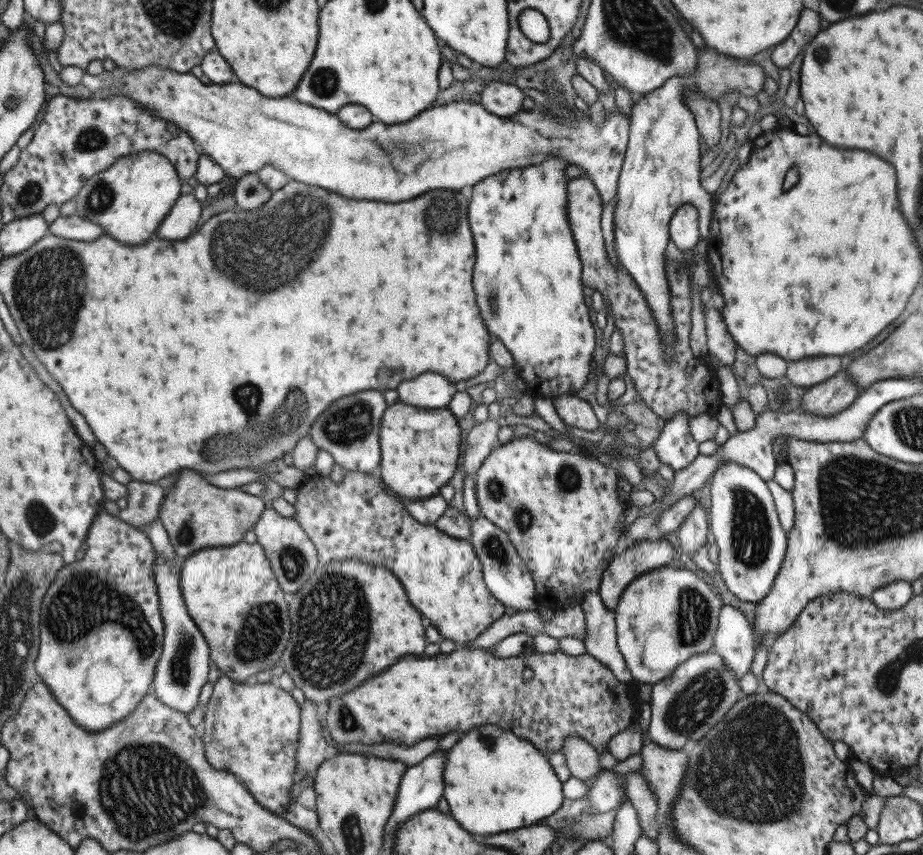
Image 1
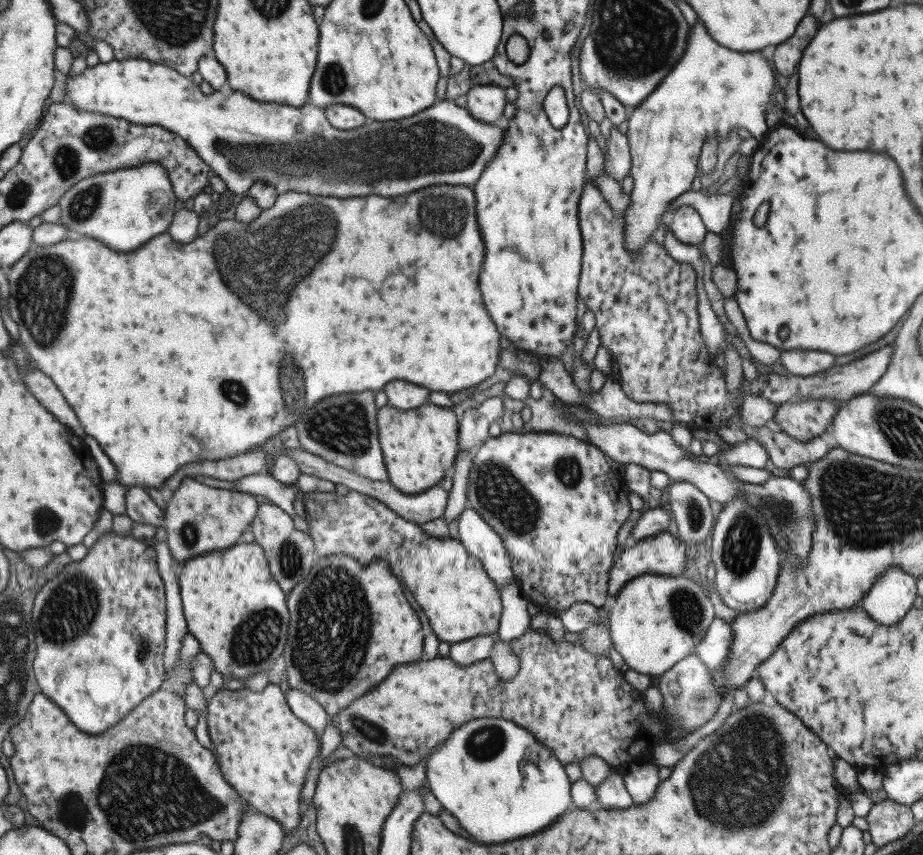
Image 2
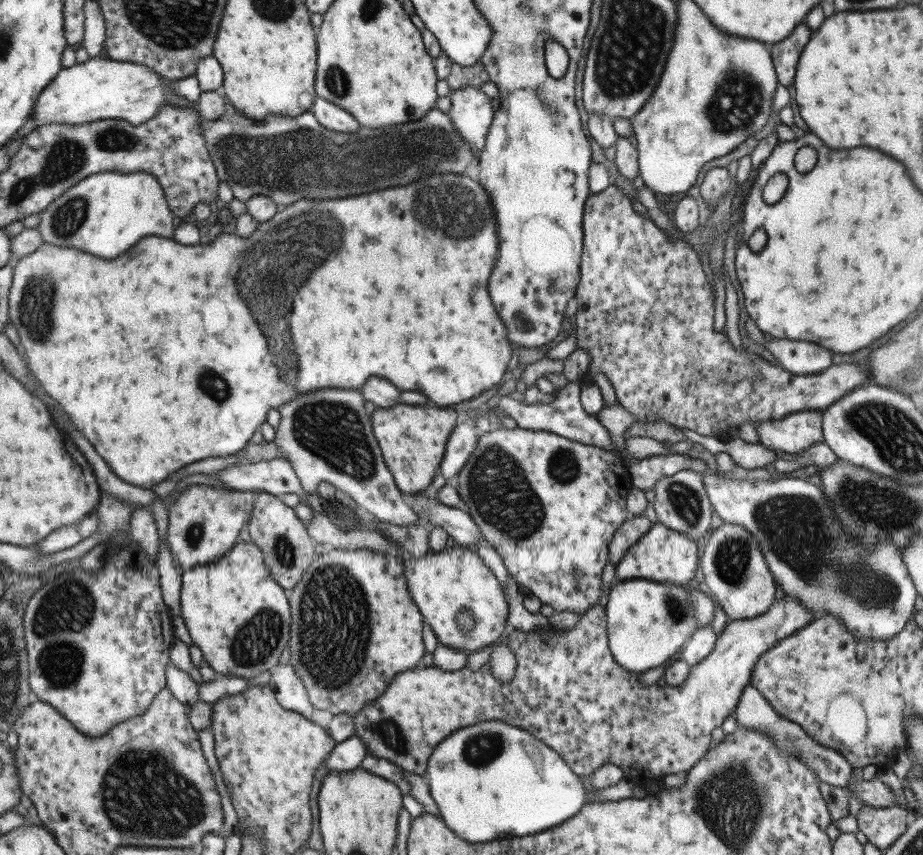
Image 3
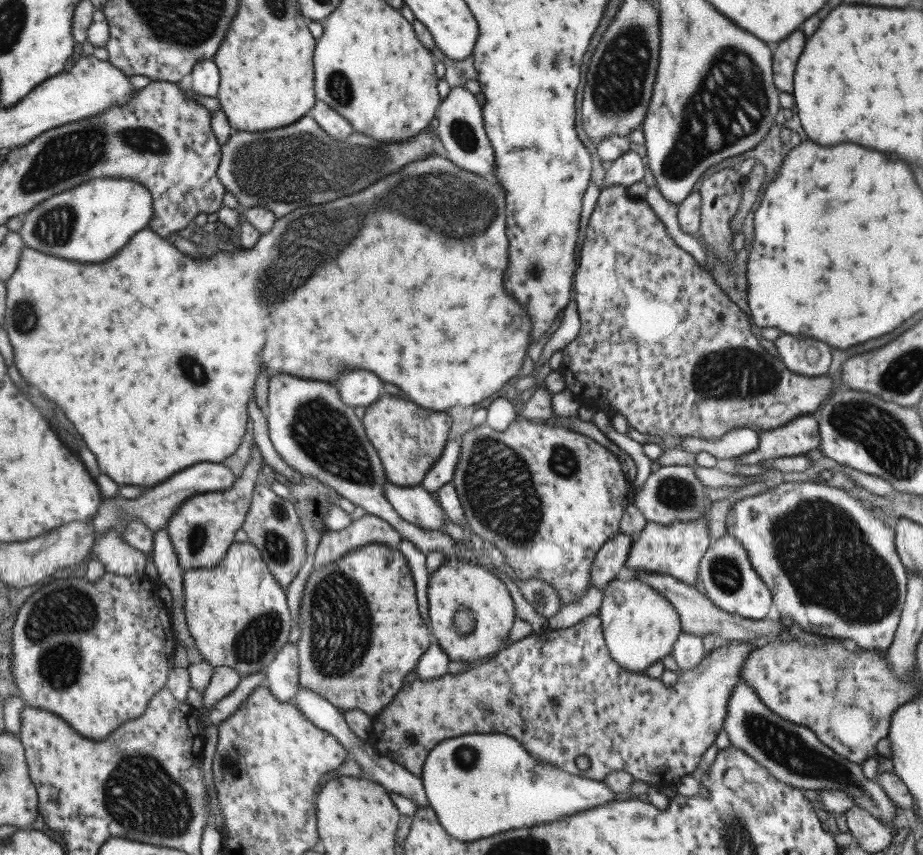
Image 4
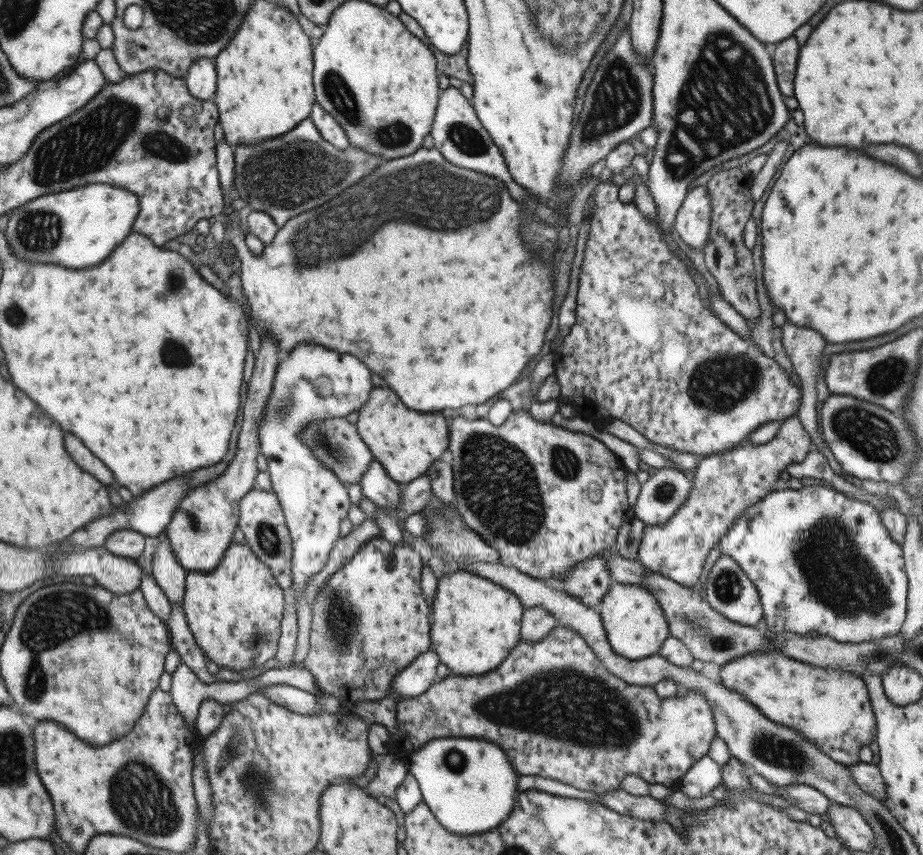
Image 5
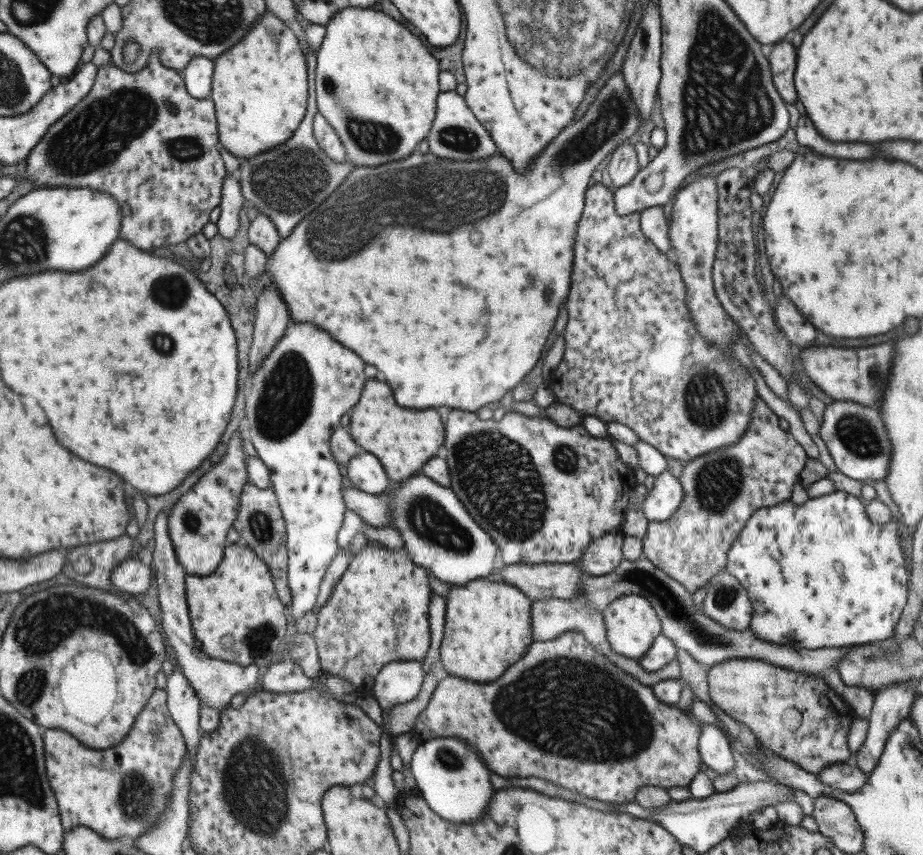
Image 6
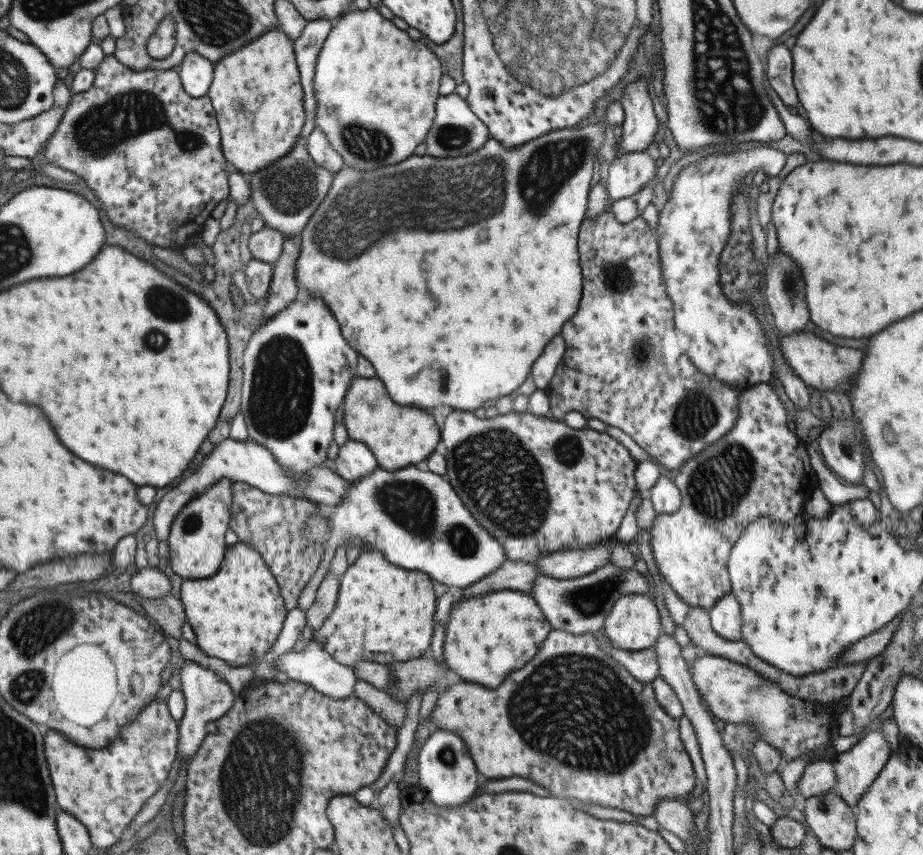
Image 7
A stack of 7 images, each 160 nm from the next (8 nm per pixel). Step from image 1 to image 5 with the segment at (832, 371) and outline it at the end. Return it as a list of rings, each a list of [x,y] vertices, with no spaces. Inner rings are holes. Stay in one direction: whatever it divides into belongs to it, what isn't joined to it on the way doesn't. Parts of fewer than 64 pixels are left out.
[[[786,320],[780,328],[781,347],[785,350],[785,353],[791,362],[791,370],[794,370],[795,374],[797,374],[797,378],[799,378],[799,382],[801,382],[801,402],[795,416],[803,425],[807,436],[809,437],[811,448],[824,456],[824,460],[826,460],[827,465],[829,465],[829,469],[833,471],[833,474],[835,474],[838,479],[848,482],[849,478],[843,478],[845,472],[840,468],[839,464],[837,464],[838,460],[835,460],[835,457],[829,450],[822,434],[817,431],[817,422],[815,421],[815,418],[817,418],[817,412],[815,412],[817,400],[815,382],[817,381],[820,372],[823,372],[821,371],[819,362],[821,362],[821,350],[823,350],[823,346],[825,346],[825,342],[823,342],[823,338],[821,338],[817,332],[807,330],[807,328],[799,328],[799,326],[793,324],[791,321]]]

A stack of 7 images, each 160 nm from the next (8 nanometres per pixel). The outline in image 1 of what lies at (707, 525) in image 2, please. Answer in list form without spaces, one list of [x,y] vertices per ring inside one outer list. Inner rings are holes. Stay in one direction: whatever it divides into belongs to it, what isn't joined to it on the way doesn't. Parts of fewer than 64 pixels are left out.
[[[695,503],[691,512],[678,526],[680,548],[688,555],[692,556],[693,550],[705,543],[705,534],[707,534],[709,528],[705,515],[703,506],[700,503]]]

